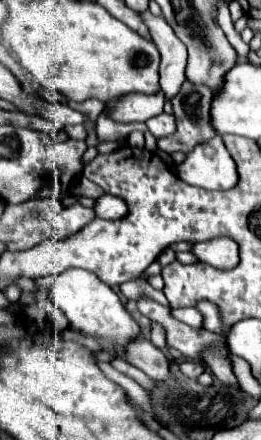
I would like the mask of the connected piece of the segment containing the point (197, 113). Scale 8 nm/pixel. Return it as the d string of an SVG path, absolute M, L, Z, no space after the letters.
M185 81L181 93L169 99L173 103L173 115L177 121L177 131L169 137L157 139L157 149L165 153L191 151L197 143L209 141L215 131L209 125L209 103L213 93L205 85L193 85Z

